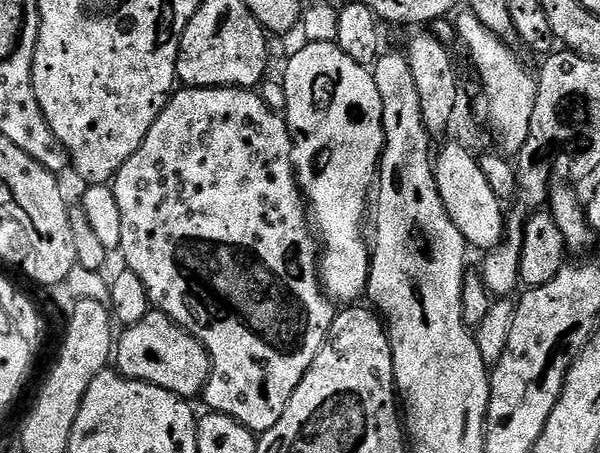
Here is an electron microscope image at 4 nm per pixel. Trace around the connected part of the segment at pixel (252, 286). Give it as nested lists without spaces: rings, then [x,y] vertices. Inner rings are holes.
[[[177,88],[168,98],[168,105],[158,115],[154,127],[150,127],[146,139],[142,139],[142,147],[138,147],[138,151],[134,151],[130,159],[126,159],[110,185],[118,203],[118,215],[122,215],[122,239],[118,253],[119,256],[124,256],[123,264],[132,269],[138,279],[142,279],[149,302],[171,321],[181,325],[186,332],[197,337],[208,353],[210,368],[202,401],[208,404],[207,408],[211,412],[224,413],[257,435],[270,431],[270,427],[274,427],[274,423],[282,419],[282,411],[286,411],[290,395],[294,395],[298,383],[302,383],[306,371],[310,371],[310,363],[314,363],[324,340],[328,338],[338,312],[333,298],[325,293],[320,280],[318,262],[322,253],[318,248],[317,234],[310,224],[304,194],[300,192],[300,184],[296,182],[292,162],[292,137],[288,133],[287,120],[279,112],[276,114],[258,94],[259,92],[251,89]]]

